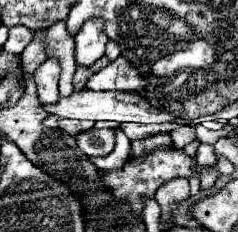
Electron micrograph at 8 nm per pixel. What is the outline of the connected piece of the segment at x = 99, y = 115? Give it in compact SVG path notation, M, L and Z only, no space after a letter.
M79 91L73 93L71 97L61 97L57 105L43 105L47 113L53 113L57 117L69 117L69 119L91 119L91 121L101 121L101 119L111 119L111 121L133 121L133 123L173 123L179 121L179 117L173 117L167 111L161 111L153 107L143 95L137 93L123 93L123 91Z

